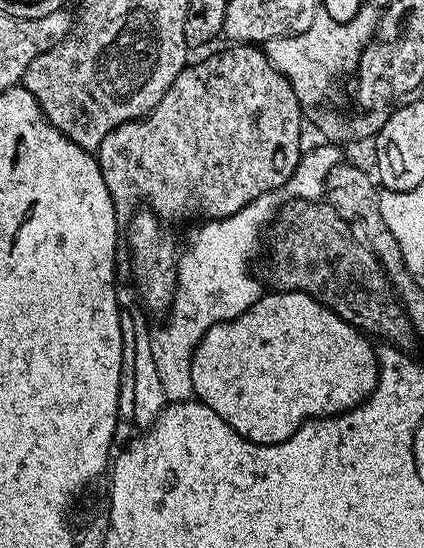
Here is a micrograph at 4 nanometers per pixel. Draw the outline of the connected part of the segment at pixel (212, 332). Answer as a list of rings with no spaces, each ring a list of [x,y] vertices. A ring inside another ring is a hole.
[[[278,289],[260,294],[259,299],[252,305],[244,315],[238,315],[224,323],[215,323],[201,337],[201,341],[195,346],[193,361],[191,362],[191,376],[193,377],[193,395],[198,402],[203,403],[221,421],[225,421],[240,435],[254,443],[284,443],[293,433],[309,419],[326,419],[329,415],[339,415],[342,411],[349,411],[364,403],[372,393],[376,391],[375,386],[379,380],[379,356],[376,348],[371,348],[371,343],[366,339],[364,332],[356,327],[354,323],[345,320],[333,309],[321,305],[313,297],[309,297],[303,291],[281,291]]]

